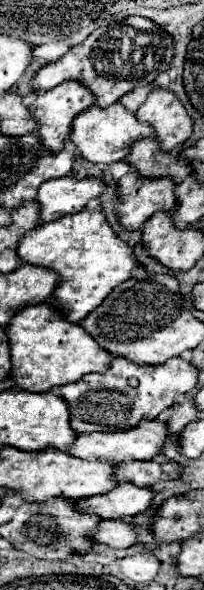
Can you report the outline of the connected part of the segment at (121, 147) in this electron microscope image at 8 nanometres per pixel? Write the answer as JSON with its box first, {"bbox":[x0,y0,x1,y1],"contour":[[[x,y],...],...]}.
{"bbox":[70,103,154,163],"contour":[[[114,103],[106,109],[100,109],[92,105],[88,111],[82,111],[74,121],[72,121],[72,131],[70,131],[70,141],[76,145],[78,155],[90,163],[116,163],[122,161],[124,155],[128,155],[128,147],[136,139],[152,137],[154,131],[148,123],[140,123],[134,113],[126,111],[120,103]]]}

